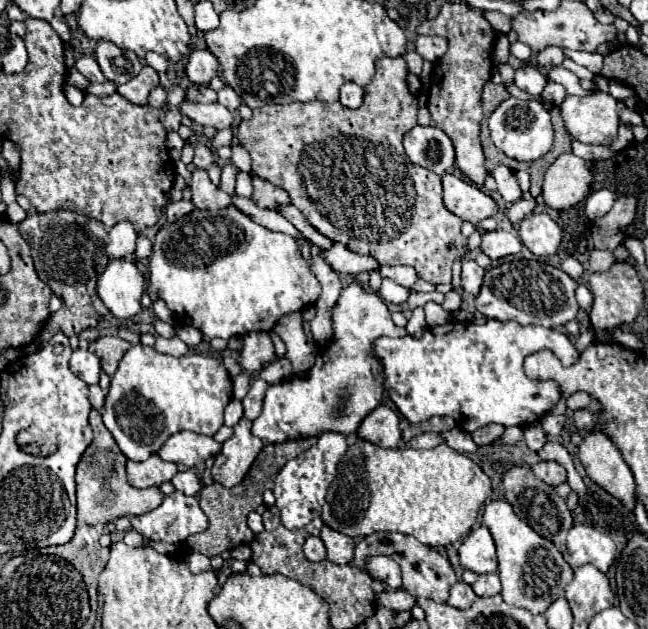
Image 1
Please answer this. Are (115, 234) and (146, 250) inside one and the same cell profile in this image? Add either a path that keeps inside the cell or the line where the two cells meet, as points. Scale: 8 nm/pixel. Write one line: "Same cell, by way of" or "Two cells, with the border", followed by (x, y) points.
Two cells, with the border (132, 259), (136, 251), (138, 234)

